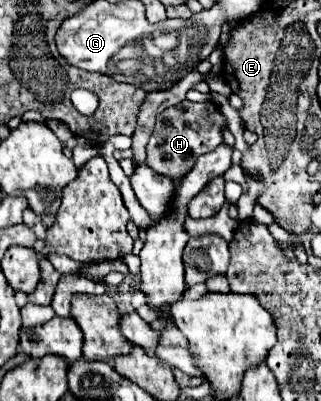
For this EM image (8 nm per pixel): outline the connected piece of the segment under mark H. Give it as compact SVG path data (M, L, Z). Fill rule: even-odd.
M183 100L157 116L153 134L147 144L147 164L157 172L173 180L183 178L201 154L213 152L215 146L223 144L223 128L227 120L215 102L189 102Z

